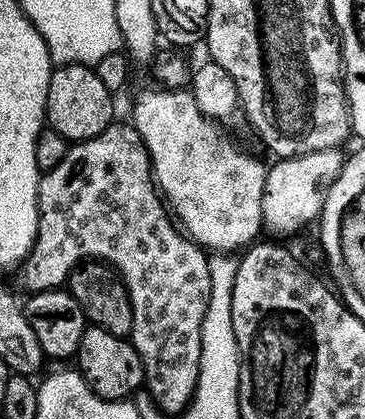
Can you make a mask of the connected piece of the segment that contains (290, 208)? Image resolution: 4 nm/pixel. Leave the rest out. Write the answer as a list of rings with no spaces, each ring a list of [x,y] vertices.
[[[336,147],[323,149],[315,153],[306,155],[296,155],[293,159],[277,159],[274,167],[270,166],[265,172],[265,188],[263,189],[263,205],[261,206],[261,222],[266,232],[270,231],[270,236],[293,235],[300,227],[305,227],[309,222],[316,220],[321,214],[325,195],[329,187],[335,181],[335,177],[341,171],[343,162],[342,152]]]

